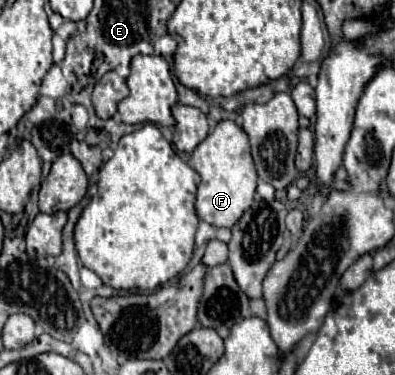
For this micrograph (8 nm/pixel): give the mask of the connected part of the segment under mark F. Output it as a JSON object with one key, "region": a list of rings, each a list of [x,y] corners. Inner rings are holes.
{"region":[[[231,119],[219,121],[195,147],[189,163],[201,175],[195,201],[199,219],[215,227],[233,227],[241,219],[241,213],[253,203],[253,193],[257,187],[257,171],[249,149],[249,137],[243,127]]]}

